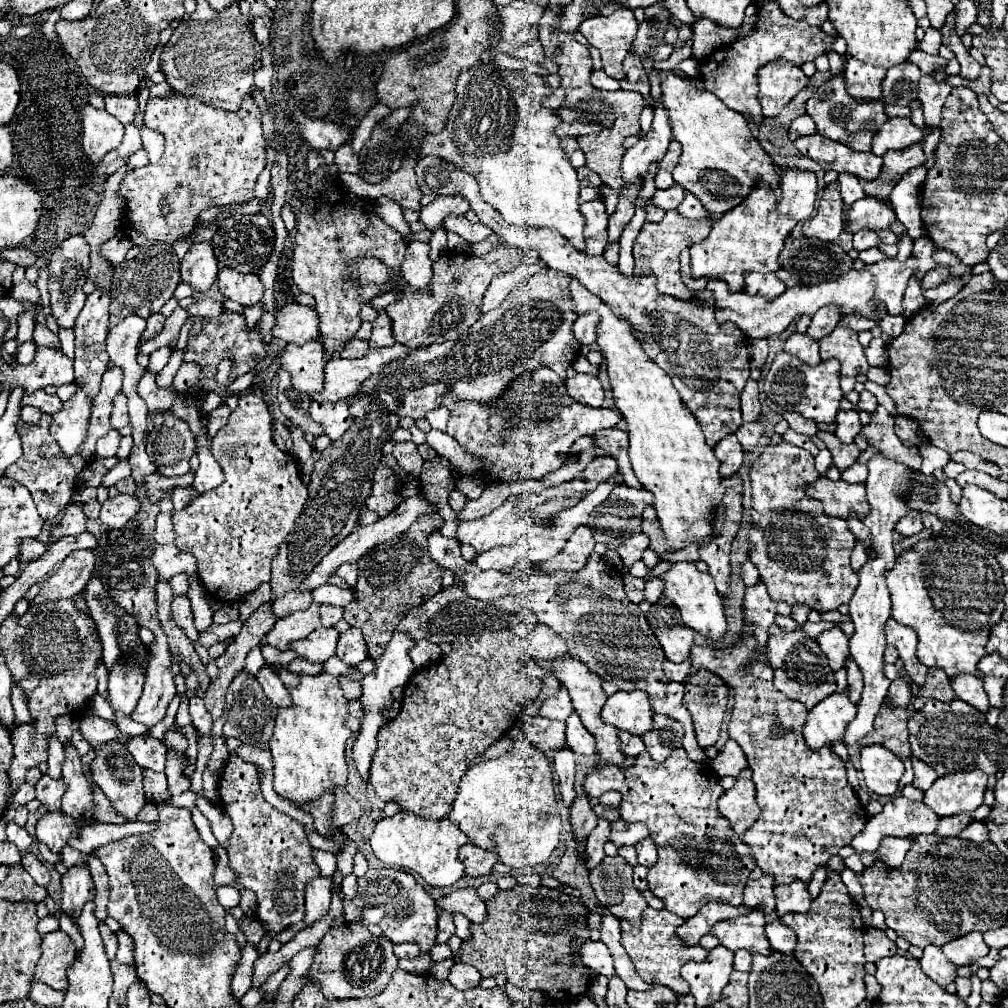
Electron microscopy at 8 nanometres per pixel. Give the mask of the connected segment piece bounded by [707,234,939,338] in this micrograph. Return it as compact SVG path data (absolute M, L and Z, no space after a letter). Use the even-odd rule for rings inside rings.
M923 234L915 240L915 248L913 254L907 262L899 262L899 260L883 260L871 266L865 266L863 270L849 270L847 274L839 276L837 280L831 282L819 282L813 286L795 286L795 288L787 288L785 294L781 294L775 302L765 300L765 298L755 298L749 296L745 292L737 292L731 294L727 290L727 284L723 282L713 282L707 286L707 290L713 292L713 300L715 300L715 310L717 310L717 322L733 322L735 326L739 326L739 330L743 330L743 334L747 334L749 338L769 338L775 334L781 334L795 318L809 314L813 316L819 308L829 306L829 304L837 304L841 308L843 314L849 312L861 312L861 314L873 314L873 304L875 302L885 302L887 304L887 312L891 316L899 316L903 312L903 294L907 288L907 282L915 276L919 282L923 280L923 276L933 270L937 264L933 260L933 254L939 248L935 248L935 242Z

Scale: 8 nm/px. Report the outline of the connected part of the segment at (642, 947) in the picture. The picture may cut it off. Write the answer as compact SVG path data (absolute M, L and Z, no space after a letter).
M653 908L643 910L643 920L639 926L631 926L629 922L621 922L621 944L623 944L625 952L629 954L637 974L647 984L663 984L677 994L689 994L689 984L681 978L681 966L689 960L699 962L699 960L707 958L705 948L701 948L699 944L691 946L675 934L675 928L681 926L683 922L685 922L683 918L679 918L667 910L653 910Z

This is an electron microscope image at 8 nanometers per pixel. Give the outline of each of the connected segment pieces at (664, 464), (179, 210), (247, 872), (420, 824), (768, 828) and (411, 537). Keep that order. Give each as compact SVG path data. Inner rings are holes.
M575 278L571 280L569 294L577 314L587 310L597 310L601 314L597 344L607 362L615 404L629 428L629 458L643 488L655 496L653 508L657 510L667 544L673 550L683 550L689 544L707 544L713 538L713 514L725 490L721 486L719 460L713 456L713 448L707 446L699 422L681 402L671 378L647 358L627 320L617 318L607 304Z
M177 92L167 98L149 98L145 108L145 126L165 138L165 152L159 162L147 164L145 168L137 168L135 172L127 174L127 180L121 186L121 194L127 200L123 232L133 242L133 246L147 240L175 242L193 232L203 210L217 204L247 204L255 198L253 188L257 176L267 166L267 142L261 134L261 110L253 94L247 94L239 112L225 112L207 106L193 96L181 96Z
M237 754L229 756L227 766L221 772L221 778L225 782L219 782L219 796L221 796L221 806L229 814L235 830L229 836L229 846L227 846L227 856L229 856L229 866L235 872L237 882L241 882L245 888L253 890L257 896L257 918L265 926L265 936L275 938L279 932L289 928L295 922L303 920L303 910L305 910L305 884L319 876L319 868L311 856L311 844L305 838L305 828L301 822L293 820L291 816L275 810L261 794L259 780L257 780L257 766L247 764Z
M407 810L379 820L371 834L371 848L385 866L415 872L429 886L437 888L453 886L459 878L463 878L463 864L457 858L457 850L467 842L469 838L459 830L459 826L455 826L447 818L425 820Z
M743 628L737 644L725 650L693 644L689 660L689 674L695 674L701 668L709 670L735 690L728 734L747 756L757 786L757 802L763 808L763 814L745 832L743 840L751 846L763 874L773 874L775 884L787 884L791 880L809 884L813 872L819 866L825 866L839 848L851 844L851 838L863 830L869 818L847 784L843 760L831 752L831 748L811 752L805 746L801 730L807 720L807 708L775 690L767 654L765 650L757 650L751 630Z
M431 514L429 518L423 516L407 532L395 536L391 542L383 542L383 546L375 546L375 550L369 550L363 558L359 558L359 580L355 586L357 602L345 608L343 618L351 626L363 630L371 658L379 658L383 654L397 622L407 610L411 610L411 606L427 602L443 588L443 570L427 554L427 538L431 530L439 530L441 526L443 518L439 514Z

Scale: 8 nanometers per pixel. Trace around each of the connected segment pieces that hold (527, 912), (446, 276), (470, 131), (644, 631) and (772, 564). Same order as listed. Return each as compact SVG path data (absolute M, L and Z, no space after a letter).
M517 886L511 892L499 892L493 900L487 900L489 916L483 924L471 924L473 938L461 946L461 962L475 966L483 978L503 972L513 986L521 990L541 990L549 998L557 998L561 1004L571 1004L589 990L589 972L579 962L579 946L589 940L587 906L569 894L551 888L527 888Z
M493 248L485 256L469 256L459 252L443 252L437 262L433 262L431 282L421 290L403 290L403 298L385 308L393 322L393 338L399 344L419 348L427 344L441 344L447 340L457 340L467 332L479 318L479 304L491 280L499 274L515 270L523 260L521 248Z
M477 62L475 66L463 70L457 78L457 98L447 116L447 128L443 128L435 136L427 136L421 144L421 150L423 154L445 158L461 166L465 172L475 174L475 180L481 186L481 196L487 204L499 210L507 222L557 228L577 250L583 250L585 238L581 230L585 228L585 222L577 202L577 172L571 162L567 162L567 156L561 150L561 140L555 136L559 116L553 110L543 108L543 100L551 96L551 92L553 90L537 74L523 70L499 70L499 66L495 68L495 62Z
M589 558L587 566L577 572L529 576L525 580L523 596L527 598L527 608L535 612L537 620L565 638L571 656L579 656L587 666L591 666L589 670L599 674L603 680L615 682L619 690L641 688L647 692L655 714L669 716L683 726L683 748L689 758L695 762L705 760L705 752L695 740L691 714L683 704L683 684L675 684L663 674L665 654L659 640L651 632L639 606L623 600L627 596L623 590L623 576L617 568L603 560Z
M781 442L777 446L765 446L763 452L751 466L751 530L749 530L749 560L757 566L769 596L775 602L787 602L789 606L805 604L817 612L837 610L841 604L849 604L859 576L851 570L849 558L855 548L855 536L847 522L841 518L829 518L823 514L821 502L815 502L805 494L805 484L815 482L819 472L813 466L813 456L809 450L797 448L793 444Z

